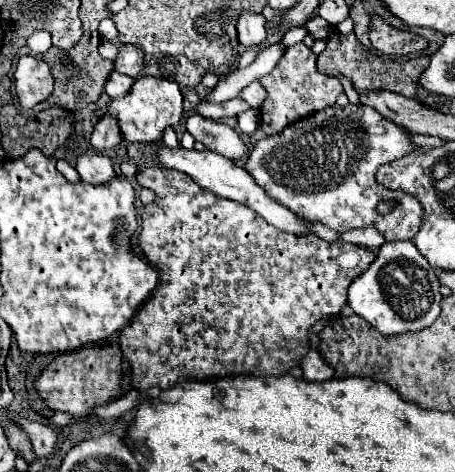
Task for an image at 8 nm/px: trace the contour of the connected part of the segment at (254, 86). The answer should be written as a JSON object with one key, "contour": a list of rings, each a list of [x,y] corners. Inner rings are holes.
{"contour":[[[254,81],[254,83],[250,83],[248,87],[244,87],[244,89],[240,91],[240,97],[242,97],[250,107],[260,109],[260,105],[262,105],[262,101],[264,101],[264,97],[266,97],[266,89],[260,85],[260,81]]]}

